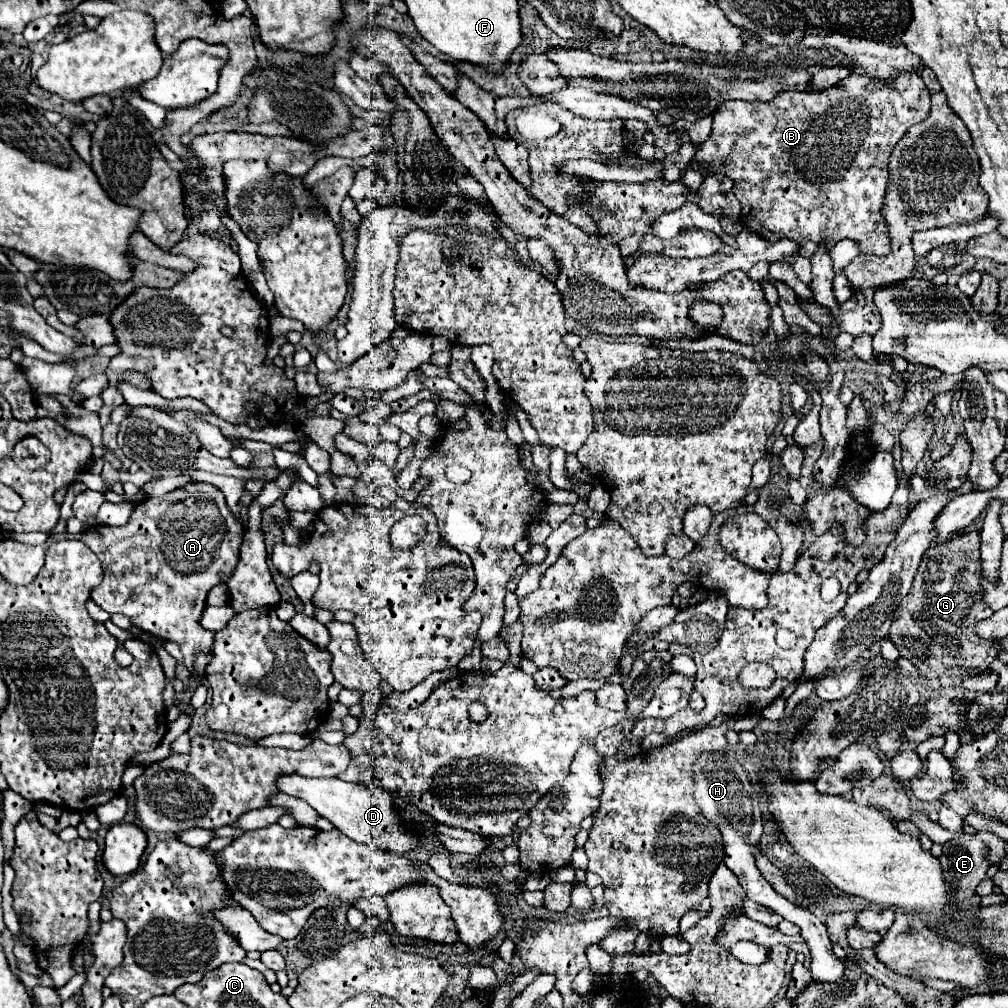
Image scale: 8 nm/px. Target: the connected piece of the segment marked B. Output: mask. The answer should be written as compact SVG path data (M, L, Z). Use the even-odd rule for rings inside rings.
M912 72L900 74L898 80L892 84L892 88L886 88L882 82L878 84L878 82L870 80L870 76L850 74L848 78L844 78L834 88L814 92L814 94L808 94L808 92L780 92L770 102L730 100L730 102L722 104L712 114L712 118L714 118L712 134L704 144L700 144L700 150L696 152L696 160L706 162L710 166L712 174L726 174L726 176L730 176L734 180L734 196L742 204L740 220L742 220L742 224L746 224L748 230L760 232L760 236L764 236L764 240L788 238L788 240L796 240L796 244L804 244L804 242L820 244L820 240L828 240L828 246L834 246L838 240L848 238L848 240L858 242L860 252L884 256L884 254L888 254L892 250L892 242L890 242L890 236L888 236L888 226L886 226L886 220L882 216L882 206L884 206L884 196L886 196L886 182L888 182L888 158L890 158L894 146L898 144L898 140L908 132L908 128L912 128L914 124L920 124L920 120L926 120L928 112L930 112L930 92L924 86L922 78L912 76Z

